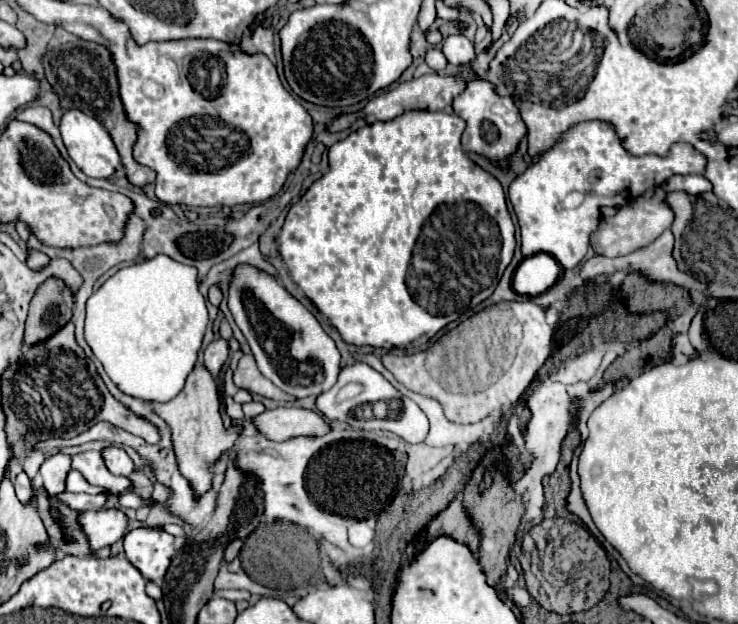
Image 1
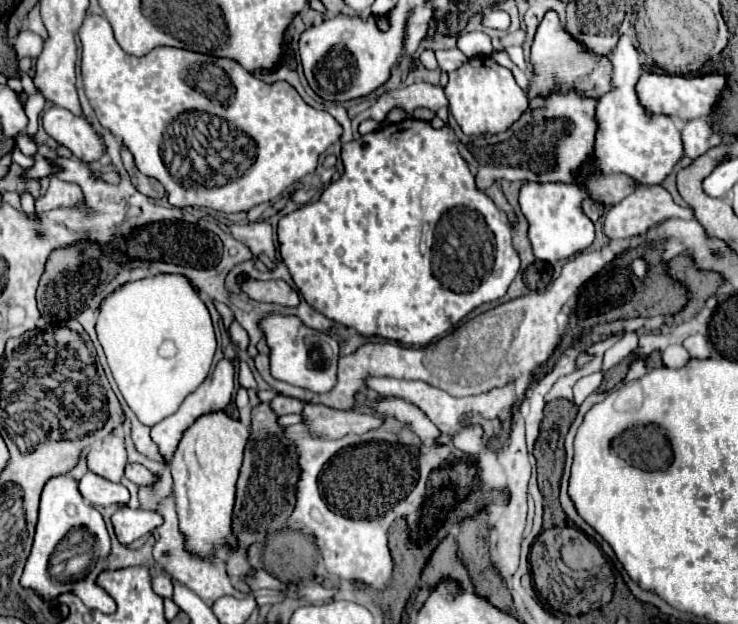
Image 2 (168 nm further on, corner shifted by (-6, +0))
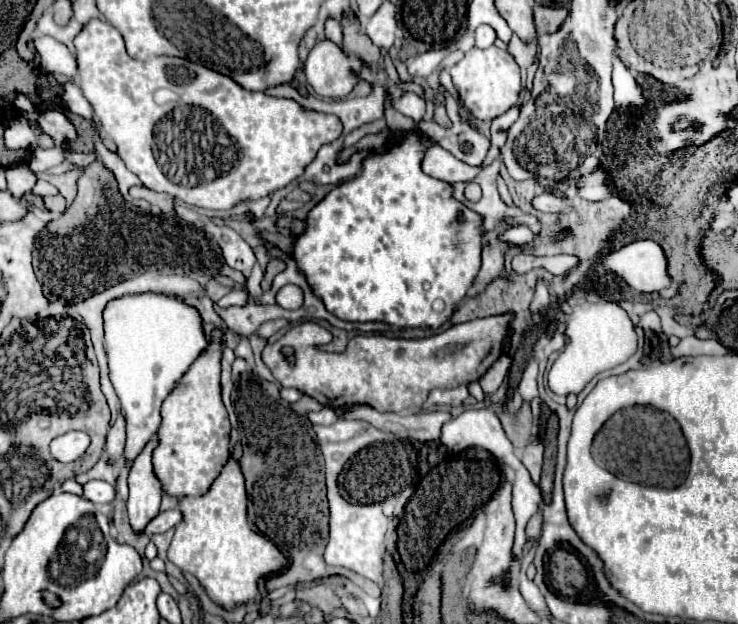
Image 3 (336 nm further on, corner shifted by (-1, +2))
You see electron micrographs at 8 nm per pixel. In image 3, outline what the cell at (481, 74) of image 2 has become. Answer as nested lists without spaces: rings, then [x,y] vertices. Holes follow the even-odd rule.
[[[495,45],[487,49],[471,49],[457,65],[451,67],[453,85],[459,89],[461,99],[465,101],[465,109],[469,109],[477,119],[495,119],[509,111],[521,91],[521,69],[511,57],[509,51],[499,49]]]

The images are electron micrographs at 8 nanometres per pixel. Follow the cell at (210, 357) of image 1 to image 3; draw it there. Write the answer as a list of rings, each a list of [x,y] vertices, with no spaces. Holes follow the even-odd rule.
[[[149,441],[149,447],[135,459],[133,467],[129,469],[129,499],[127,499],[127,515],[131,529],[135,533],[145,533],[147,523],[157,517],[159,503],[161,503],[161,483],[153,475],[153,453],[155,441]]]

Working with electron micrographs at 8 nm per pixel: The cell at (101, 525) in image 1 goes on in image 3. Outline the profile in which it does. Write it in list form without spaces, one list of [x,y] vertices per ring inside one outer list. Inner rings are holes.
[[[173,509],[173,511],[159,513],[157,519],[153,519],[153,523],[149,523],[149,527],[145,529],[145,533],[147,533],[147,535],[153,535],[153,533],[165,533],[165,531],[169,531],[171,527],[175,527],[177,523],[181,523],[181,519],[183,519],[181,509]]]

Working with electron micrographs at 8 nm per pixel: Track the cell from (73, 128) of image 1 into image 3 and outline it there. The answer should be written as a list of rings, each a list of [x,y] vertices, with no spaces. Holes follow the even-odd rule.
[[[59,109],[41,113],[39,125],[47,135],[51,135],[55,139],[57,147],[61,147],[61,149],[65,149],[69,145],[69,141],[73,141],[77,137],[73,123],[69,123],[69,119],[65,119],[65,115]]]

